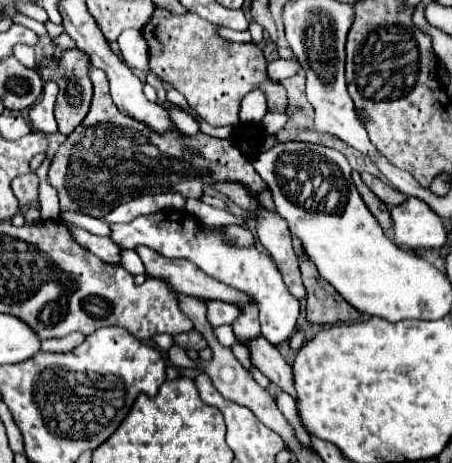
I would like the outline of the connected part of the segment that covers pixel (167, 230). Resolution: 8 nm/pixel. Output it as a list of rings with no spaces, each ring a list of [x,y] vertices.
[[[165,210],[165,212],[137,216],[125,224],[111,224],[111,230],[113,230],[111,238],[121,248],[135,248],[135,246],[143,244],[151,250],[157,250],[159,254],[163,254],[167,258],[191,260],[211,278],[215,278],[223,284],[229,284],[241,292],[251,294],[259,304],[261,332],[273,346],[287,342],[291,338],[291,334],[295,332],[295,324],[299,318],[299,300],[295,300],[287,292],[287,286],[285,286],[275,262],[271,260],[271,256],[267,252],[257,250],[255,246],[251,246],[251,248],[233,246],[233,244],[229,244],[229,240],[223,236],[223,232],[219,228],[205,232],[203,224],[197,222],[187,210]]]

